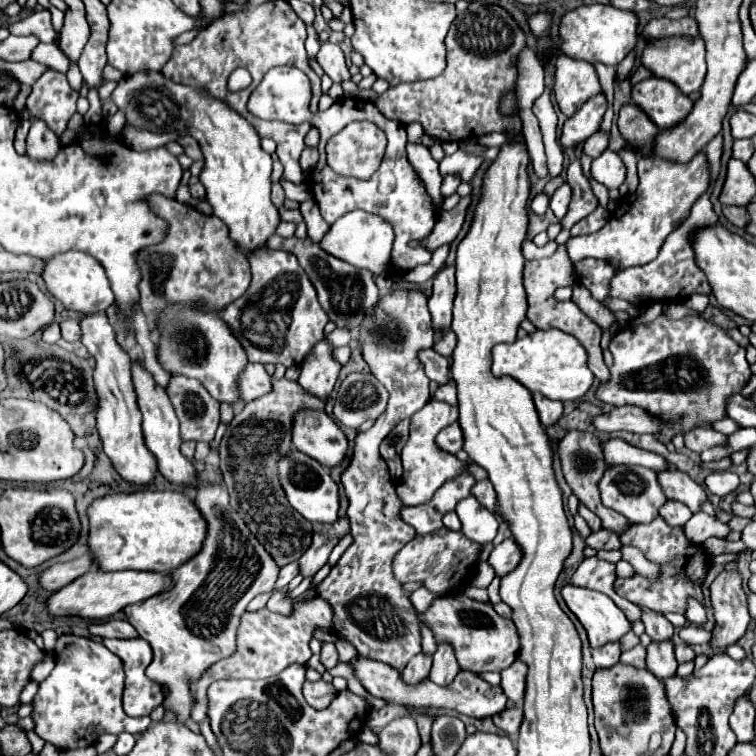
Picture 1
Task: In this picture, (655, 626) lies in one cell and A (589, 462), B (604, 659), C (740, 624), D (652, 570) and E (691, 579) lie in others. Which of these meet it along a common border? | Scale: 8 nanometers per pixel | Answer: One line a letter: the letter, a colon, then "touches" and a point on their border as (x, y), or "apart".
A: apart
B: apart
C: apart
D: apart
E: touches (652, 609)

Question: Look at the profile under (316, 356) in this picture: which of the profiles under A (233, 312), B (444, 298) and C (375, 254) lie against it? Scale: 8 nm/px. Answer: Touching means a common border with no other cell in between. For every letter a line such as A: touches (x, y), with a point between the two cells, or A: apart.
A: touches (310, 350)
B: apart
C: apart

